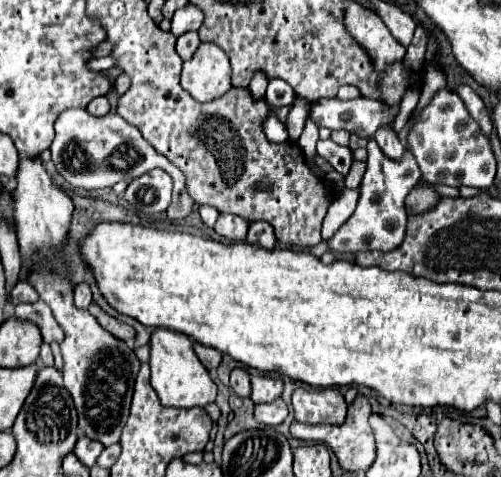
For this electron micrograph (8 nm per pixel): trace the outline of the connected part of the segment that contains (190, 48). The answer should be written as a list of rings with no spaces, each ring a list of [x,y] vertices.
[[[186,32],[178,38],[176,42],[176,52],[182,60],[190,60],[196,52],[196,48],[200,46],[200,38],[198,38],[198,32]]]

